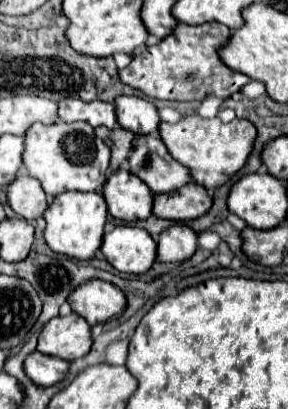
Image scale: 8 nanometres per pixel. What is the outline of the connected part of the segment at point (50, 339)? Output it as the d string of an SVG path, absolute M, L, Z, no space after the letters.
M71 313L67 317L55 317L43 327L37 351L65 361L75 361L87 355L91 343L91 325L77 313Z

